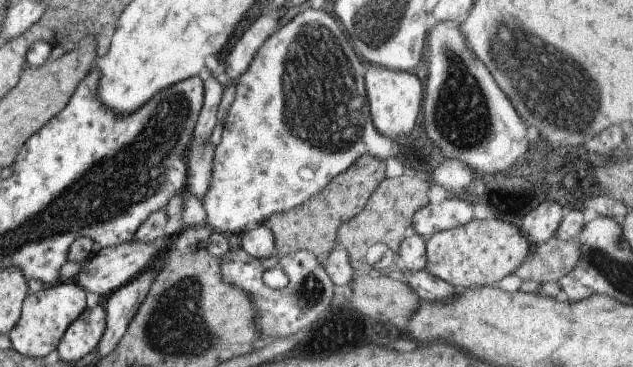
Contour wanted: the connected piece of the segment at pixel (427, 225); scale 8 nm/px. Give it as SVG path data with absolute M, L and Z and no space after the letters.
M460 195L452 199L448 199L447 196L440 203L427 203L423 205L423 207L417 209L412 217L410 232L415 233L426 239L435 232L461 226L464 223L467 223L468 221L471 221L473 219L473 204L468 203L467 201L465 201L465 199L460 199Z

